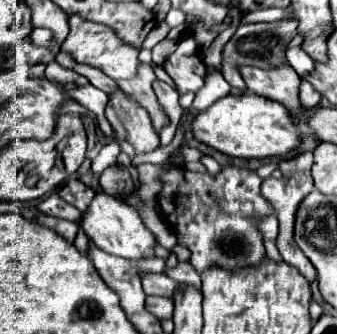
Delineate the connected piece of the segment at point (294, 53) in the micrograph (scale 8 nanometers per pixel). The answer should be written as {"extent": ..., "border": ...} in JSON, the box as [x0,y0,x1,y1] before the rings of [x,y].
{"extent":[286,46,314,78],"border":[[[300,46],[290,48],[290,50],[286,52],[286,60],[288,60],[288,64],[298,72],[300,78],[304,78],[306,74],[310,74],[310,72],[314,70],[314,62],[312,62],[312,58],[310,58]]]}

